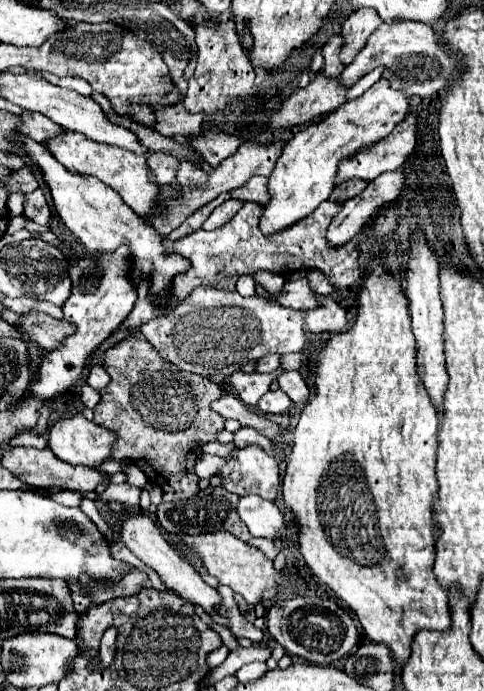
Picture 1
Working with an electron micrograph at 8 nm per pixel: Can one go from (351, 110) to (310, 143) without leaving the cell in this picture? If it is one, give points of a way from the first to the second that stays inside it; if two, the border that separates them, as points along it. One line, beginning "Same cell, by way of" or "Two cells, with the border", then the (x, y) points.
Same cell, by way of (330, 128)

